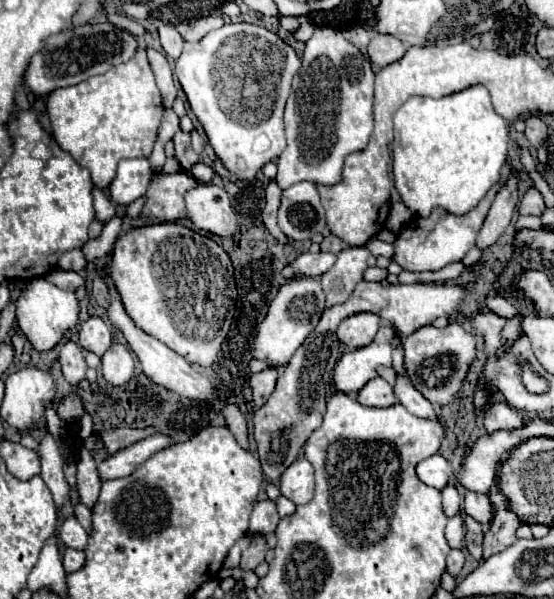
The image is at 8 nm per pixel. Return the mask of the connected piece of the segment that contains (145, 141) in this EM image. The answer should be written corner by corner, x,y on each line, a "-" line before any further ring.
138,49
134,59
116,65
104,75
52,91
46,103
54,139
78,165
90,169
92,181
100,189
108,189
120,159
148,157
152,153
164,111
144,49

